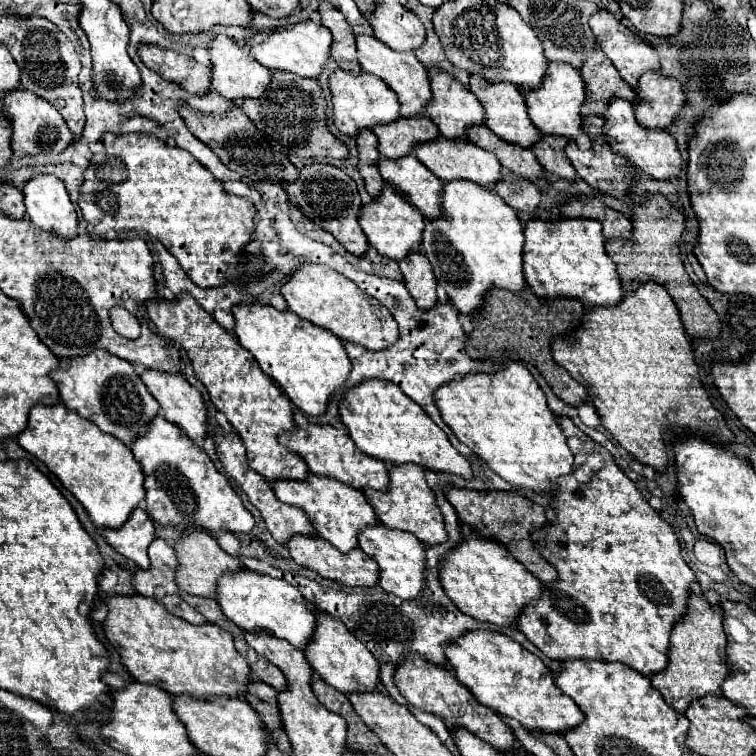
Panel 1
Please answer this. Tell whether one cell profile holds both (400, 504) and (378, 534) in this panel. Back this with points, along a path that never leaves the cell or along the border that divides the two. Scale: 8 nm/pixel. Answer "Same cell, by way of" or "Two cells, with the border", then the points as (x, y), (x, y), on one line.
Two cells, with the border (380, 522), (389, 529), (413, 533), (426, 546)

